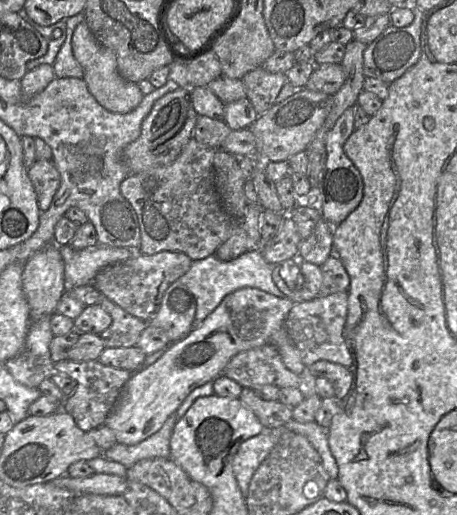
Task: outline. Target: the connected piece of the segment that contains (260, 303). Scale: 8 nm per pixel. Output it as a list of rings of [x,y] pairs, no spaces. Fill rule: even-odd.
[[[241,288],[225,296],[201,324],[184,338],[171,342],[167,351],[154,364],[133,373],[105,422],[115,433],[117,443],[135,445],[155,434],[191,391],[221,375],[230,359],[242,351],[266,344],[274,345],[284,365],[293,373],[300,375],[306,366],[285,328],[286,317],[293,305],[294,302],[287,297],[277,297],[257,288]]]

